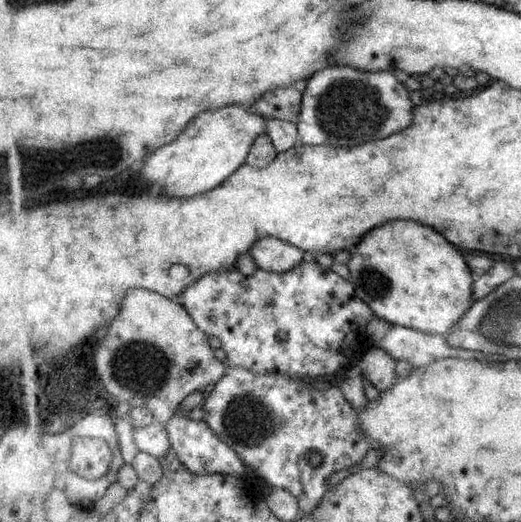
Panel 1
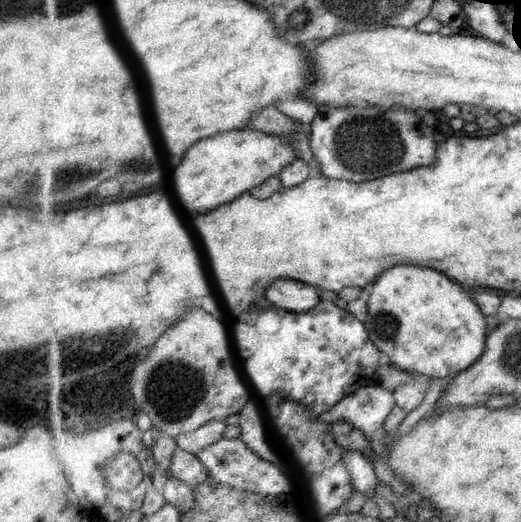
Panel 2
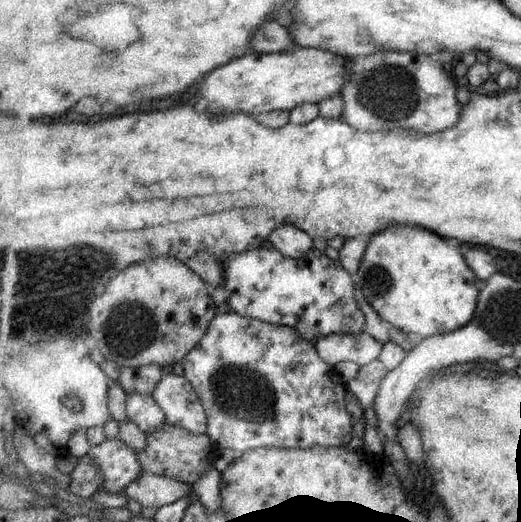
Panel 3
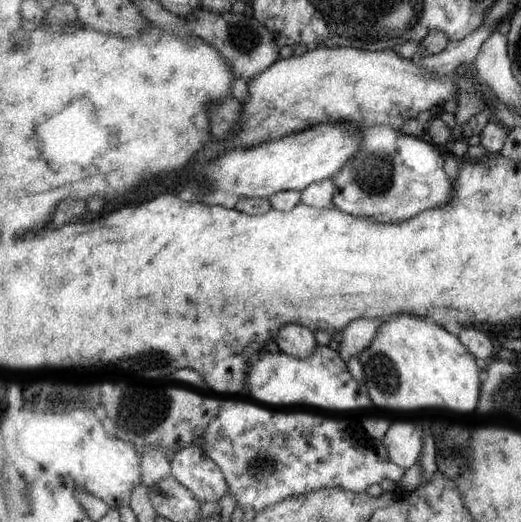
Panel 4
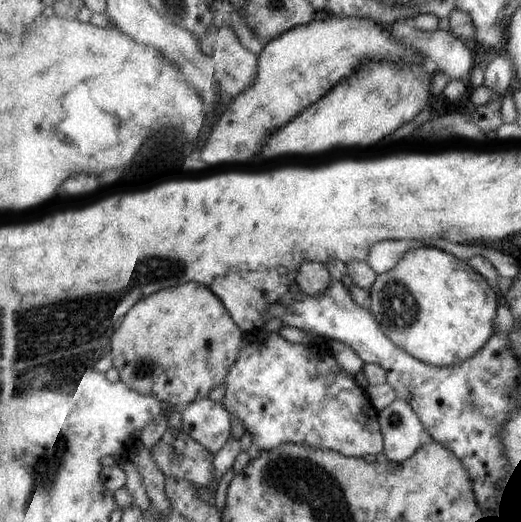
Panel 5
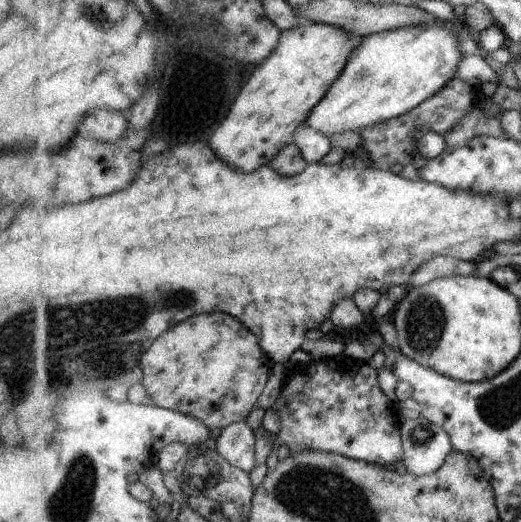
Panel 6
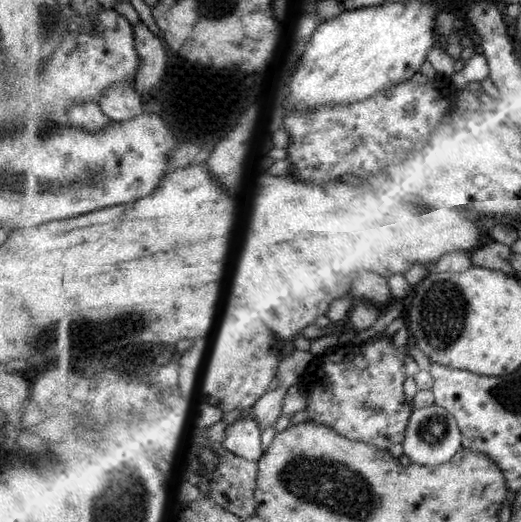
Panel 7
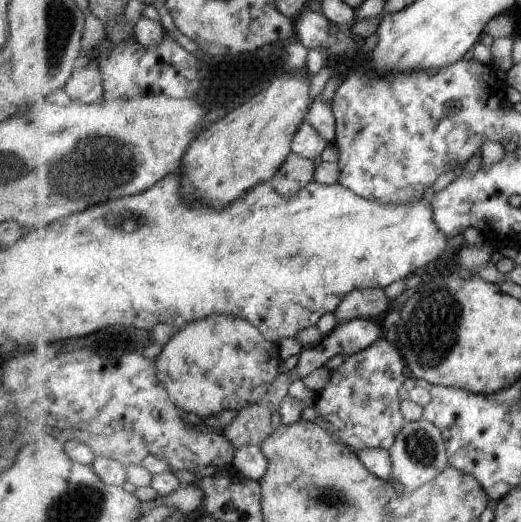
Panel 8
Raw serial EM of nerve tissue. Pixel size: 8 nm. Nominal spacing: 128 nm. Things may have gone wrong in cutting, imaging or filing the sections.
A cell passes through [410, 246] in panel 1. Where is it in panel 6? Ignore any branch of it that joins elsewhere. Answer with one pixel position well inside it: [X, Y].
[465, 327]

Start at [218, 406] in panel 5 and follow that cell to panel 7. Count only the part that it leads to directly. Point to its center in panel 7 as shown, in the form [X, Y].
[244, 437]

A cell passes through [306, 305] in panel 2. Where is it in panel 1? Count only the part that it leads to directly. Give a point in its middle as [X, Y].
[271, 254]

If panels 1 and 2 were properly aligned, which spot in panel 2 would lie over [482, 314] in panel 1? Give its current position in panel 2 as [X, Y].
[484, 353]

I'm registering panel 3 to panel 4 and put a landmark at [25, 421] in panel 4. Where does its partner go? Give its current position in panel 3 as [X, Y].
[15, 338]

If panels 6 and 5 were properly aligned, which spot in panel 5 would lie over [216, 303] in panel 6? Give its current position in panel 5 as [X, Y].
[193, 274]

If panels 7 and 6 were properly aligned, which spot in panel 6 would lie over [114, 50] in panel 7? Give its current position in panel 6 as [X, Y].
[121, 38]

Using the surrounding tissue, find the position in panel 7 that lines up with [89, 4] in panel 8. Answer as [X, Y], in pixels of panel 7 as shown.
[82, 16]

